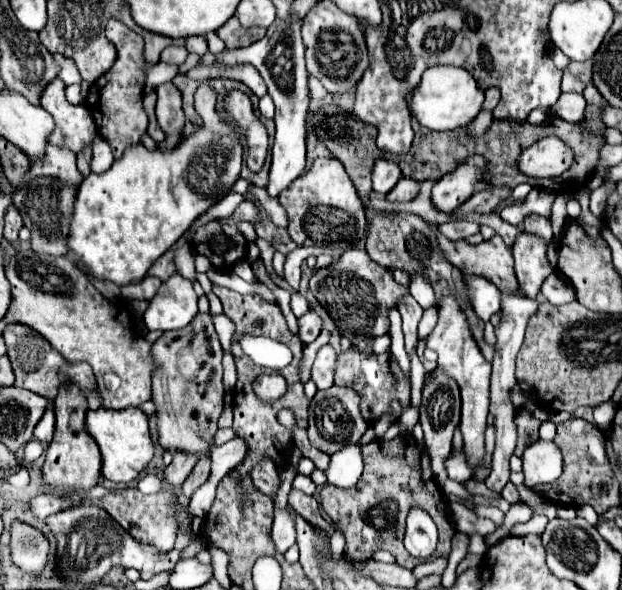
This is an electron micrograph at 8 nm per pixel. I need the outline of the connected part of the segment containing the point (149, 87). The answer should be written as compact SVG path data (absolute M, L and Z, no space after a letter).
M157 63L157 65L145 67L145 73L147 73L147 79L145 79L145 89L143 89L143 93L149 95L149 93L155 91L157 85L171 81L171 79L177 75L177 67L175 67L175 65Z

